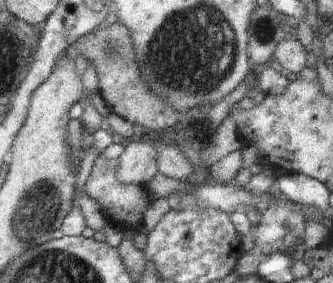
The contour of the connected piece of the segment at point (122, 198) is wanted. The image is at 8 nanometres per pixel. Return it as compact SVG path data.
M99 156L94 161L92 171L85 183L85 193L96 201L97 205L103 210L103 215L113 223L114 226L122 230L135 228L136 231L142 230L144 212L146 207L152 202L153 197L147 188L138 185L124 185L116 177L118 169L118 159L105 159Z

